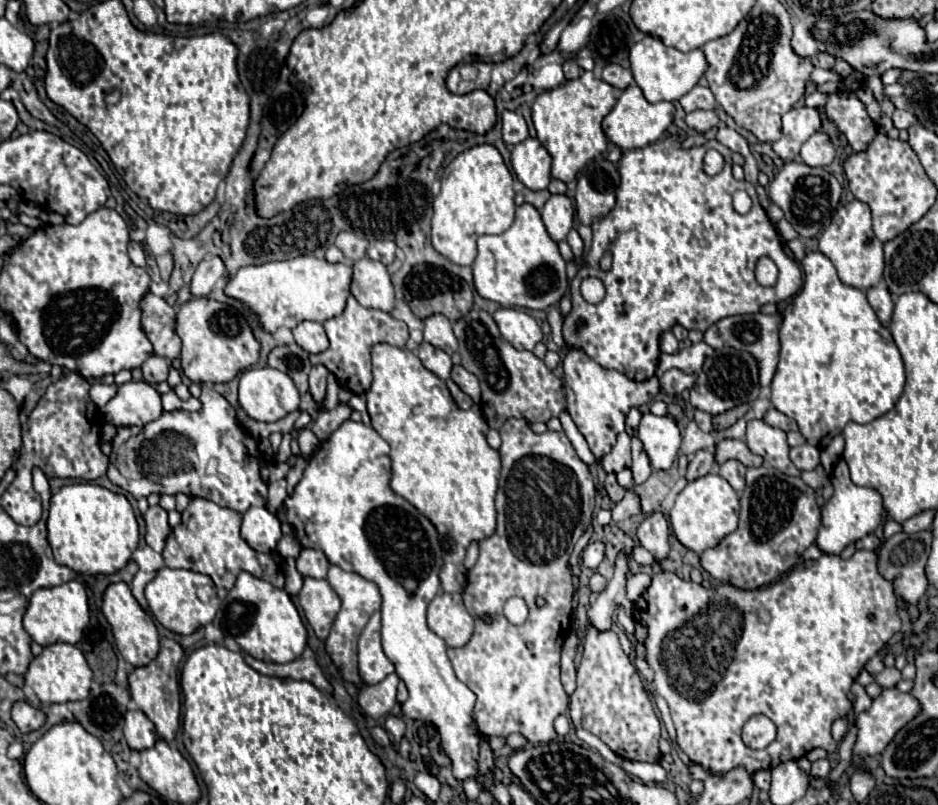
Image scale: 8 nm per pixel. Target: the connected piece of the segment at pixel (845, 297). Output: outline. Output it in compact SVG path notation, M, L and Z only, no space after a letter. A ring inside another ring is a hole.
M807 253L803 265L803 287L785 309L781 325L779 365L771 381L771 403L793 417L809 445L825 449L835 435L843 431L847 421L869 423L891 411L899 401L905 385L905 371L899 349L887 327L879 321L863 291L841 283L833 263L821 253Z

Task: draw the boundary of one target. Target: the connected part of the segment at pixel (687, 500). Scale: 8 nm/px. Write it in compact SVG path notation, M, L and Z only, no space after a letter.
M709 473L687 483L687 487L679 493L673 509L669 511L669 519L673 525L673 533L681 541L681 545L695 553L703 553L705 549L715 547L725 535L737 529L737 511L739 495L735 493L735 489L721 475Z

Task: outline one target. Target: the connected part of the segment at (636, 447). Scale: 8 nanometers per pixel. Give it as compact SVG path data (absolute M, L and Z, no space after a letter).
M633 437L631 451L633 451L633 465L631 465L633 479L635 479L635 483L643 483L643 481L647 481L647 477L651 475L653 467L651 467L651 463L649 463L649 457L647 457L645 449L643 449L643 443L641 443L637 437Z

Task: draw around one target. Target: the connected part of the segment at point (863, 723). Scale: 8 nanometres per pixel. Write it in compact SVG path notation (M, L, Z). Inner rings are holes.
M881 689L881 695L877 699L873 699L871 709L863 711L857 717L859 735L857 735L857 743L853 747L853 757L863 759L865 755L883 753L883 749L891 743L891 739L897 735L897 731L903 729L919 711L921 711L921 705L911 693L901 693L897 689Z

